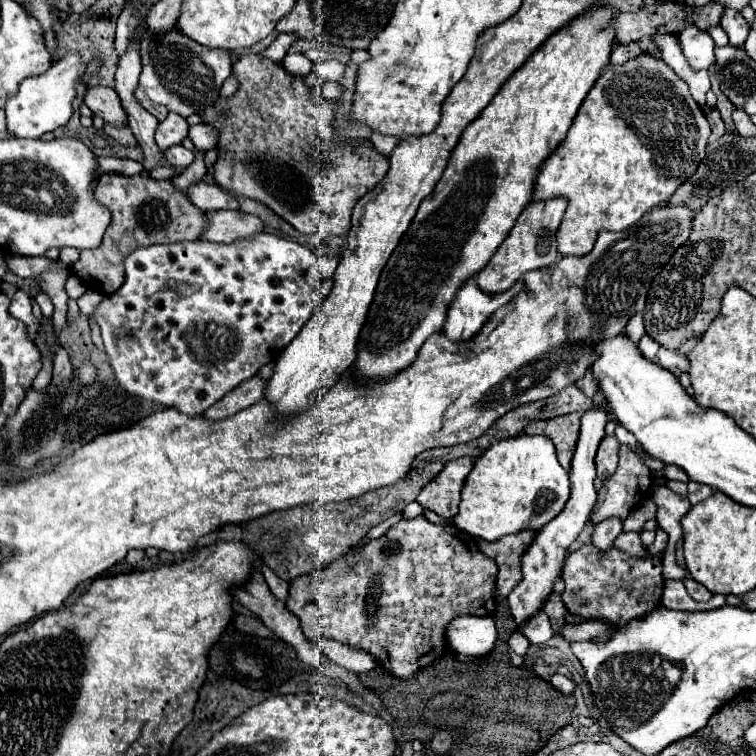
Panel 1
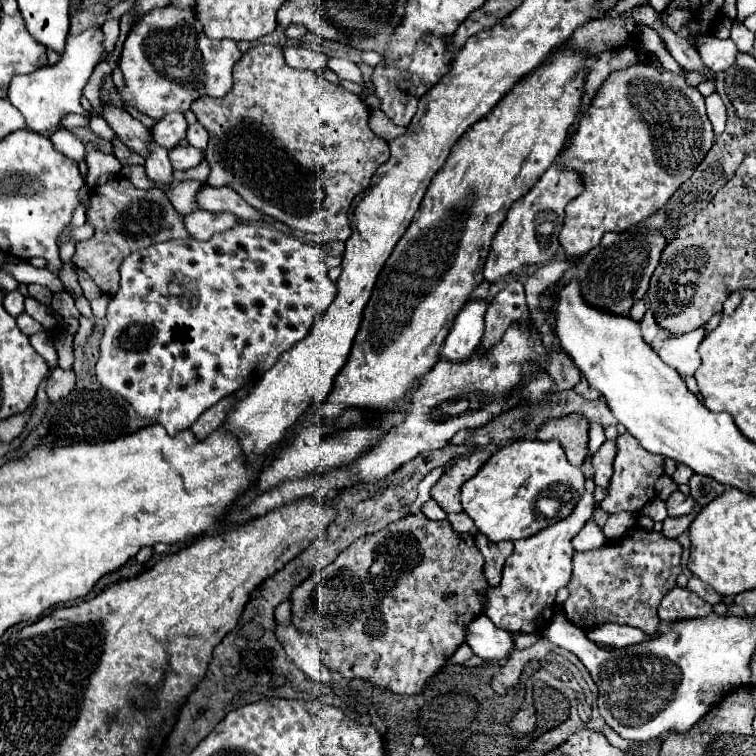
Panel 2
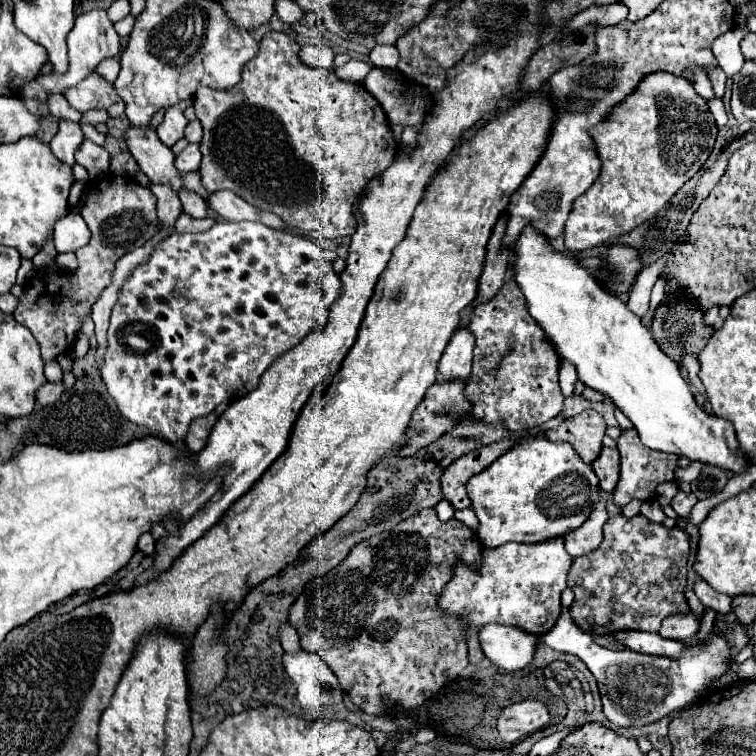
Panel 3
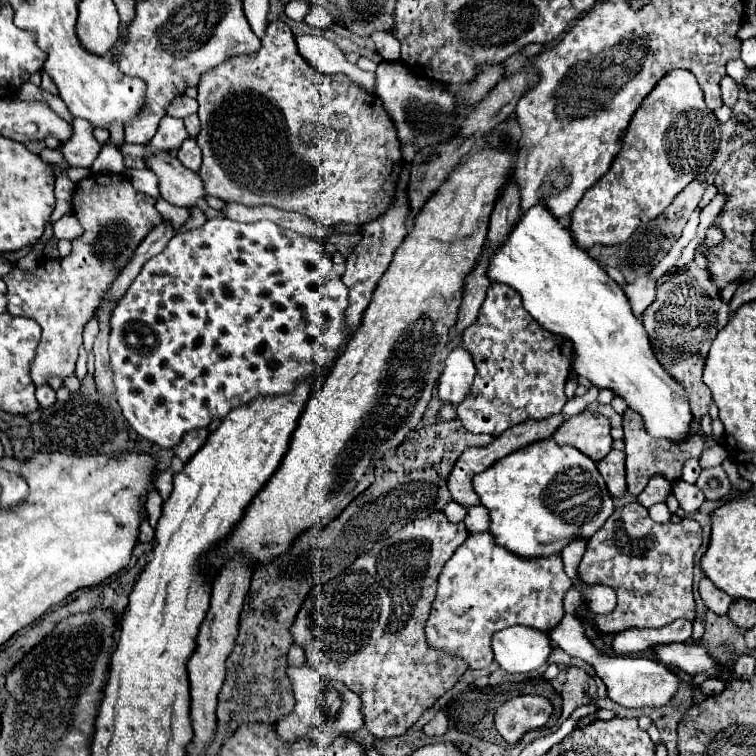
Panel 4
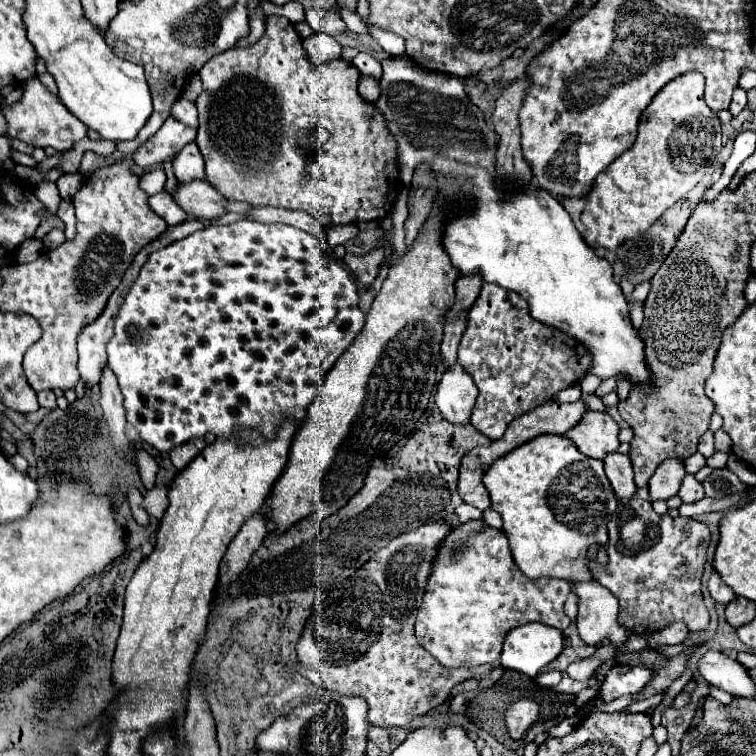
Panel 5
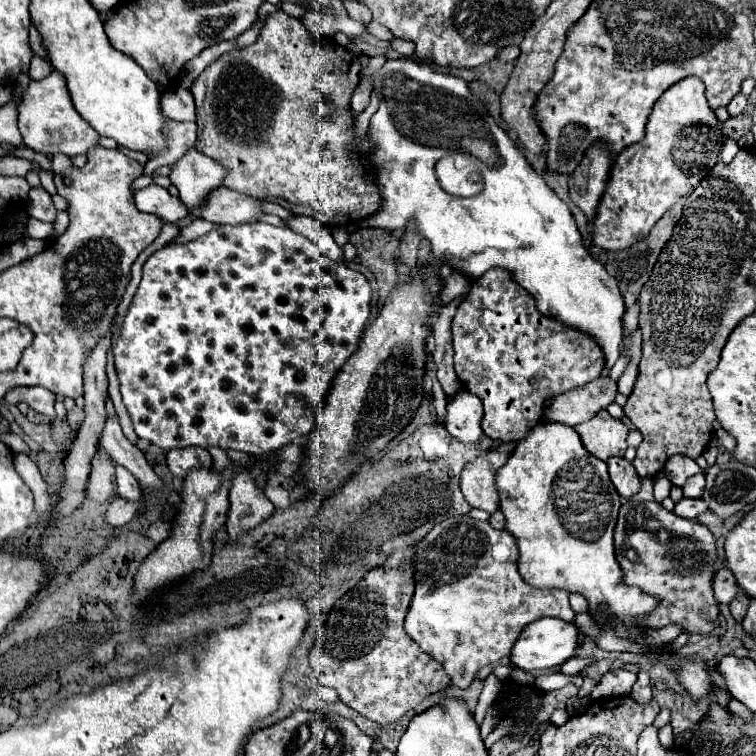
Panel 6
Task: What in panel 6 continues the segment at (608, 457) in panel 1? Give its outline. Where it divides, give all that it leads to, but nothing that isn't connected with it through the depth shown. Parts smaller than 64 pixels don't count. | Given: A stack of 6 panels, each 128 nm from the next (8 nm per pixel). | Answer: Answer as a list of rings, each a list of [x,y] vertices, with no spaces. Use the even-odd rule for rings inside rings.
[[[612,458],[608,462],[608,470],[610,470],[610,480],[622,498],[630,498],[640,490],[640,476],[634,470],[632,462],[624,458]]]

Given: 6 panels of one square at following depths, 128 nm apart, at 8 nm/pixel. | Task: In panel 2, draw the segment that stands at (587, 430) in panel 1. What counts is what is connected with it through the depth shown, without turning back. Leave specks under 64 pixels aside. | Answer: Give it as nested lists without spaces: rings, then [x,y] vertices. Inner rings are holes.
[[[592,424],[590,426],[590,442],[588,442],[588,448],[590,448],[590,456],[606,442],[606,436],[604,436],[604,428],[600,424]],[[592,468],[586,472],[588,480],[588,492],[584,494],[584,500],[576,506],[576,512],[568,516],[568,520],[560,520],[560,524],[554,524],[552,528],[538,532],[538,536],[530,536],[528,540],[516,540],[514,552],[508,556],[502,580],[498,586],[490,586],[482,590],[478,596],[484,604],[484,614],[496,624],[502,626],[508,632],[526,632],[526,634],[542,634],[554,616],[554,600],[556,592],[570,582],[572,576],[572,536],[580,532],[588,516],[594,512],[592,504]]]

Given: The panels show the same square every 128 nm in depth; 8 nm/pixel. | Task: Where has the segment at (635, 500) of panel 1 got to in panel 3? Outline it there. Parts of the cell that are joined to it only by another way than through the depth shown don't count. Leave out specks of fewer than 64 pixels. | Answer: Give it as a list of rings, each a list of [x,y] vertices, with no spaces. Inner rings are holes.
[[[636,428],[622,430],[622,434],[618,438],[618,452],[620,452],[620,480],[618,480],[618,486],[614,490],[614,502],[618,506],[626,506],[634,498],[642,498],[642,500],[654,498],[654,490],[658,484],[674,480],[674,472],[678,468],[680,456],[646,448],[640,442]]]

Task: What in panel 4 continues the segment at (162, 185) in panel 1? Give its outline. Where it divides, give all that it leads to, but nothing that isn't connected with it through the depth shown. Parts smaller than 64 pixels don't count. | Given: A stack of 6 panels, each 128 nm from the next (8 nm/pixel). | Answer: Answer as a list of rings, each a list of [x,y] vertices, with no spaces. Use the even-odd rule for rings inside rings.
[[[92,174],[76,184],[72,212],[84,228],[66,258],[40,262],[34,270],[12,268],[2,280],[8,286],[8,312],[28,316],[42,326],[42,340],[30,364],[34,386],[48,384],[50,378],[68,378],[74,374],[78,348],[82,346],[82,328],[94,316],[110,284],[128,264],[138,244],[152,232],[162,216],[154,208],[154,198],[138,192],[124,174]]]

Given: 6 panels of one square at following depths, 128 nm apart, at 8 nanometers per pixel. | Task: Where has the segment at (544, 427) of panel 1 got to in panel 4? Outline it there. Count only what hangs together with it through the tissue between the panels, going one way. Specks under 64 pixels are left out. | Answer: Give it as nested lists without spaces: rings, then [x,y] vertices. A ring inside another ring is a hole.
[[[584,410],[572,418],[568,418],[558,432],[554,432],[554,440],[558,444],[570,444],[578,448],[592,460],[602,460],[612,450],[612,436],[610,436],[610,420],[602,414],[594,414]]]

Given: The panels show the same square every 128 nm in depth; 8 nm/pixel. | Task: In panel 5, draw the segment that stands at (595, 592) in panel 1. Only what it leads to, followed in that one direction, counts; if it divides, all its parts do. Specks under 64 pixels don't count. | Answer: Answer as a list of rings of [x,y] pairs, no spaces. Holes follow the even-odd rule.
[[[630,498],[616,508],[616,516],[608,522],[610,542],[608,542],[608,564],[598,566],[594,562],[596,548],[590,548],[592,560],[592,574],[594,578],[608,588],[620,600],[620,624],[630,632],[638,634],[652,634],[658,632],[674,622],[684,622],[690,632],[702,632],[710,624],[710,614],[702,598],[702,582],[700,576],[704,574],[708,544],[710,544],[710,530],[692,518],[672,518],[668,514],[658,516],[648,500]]]

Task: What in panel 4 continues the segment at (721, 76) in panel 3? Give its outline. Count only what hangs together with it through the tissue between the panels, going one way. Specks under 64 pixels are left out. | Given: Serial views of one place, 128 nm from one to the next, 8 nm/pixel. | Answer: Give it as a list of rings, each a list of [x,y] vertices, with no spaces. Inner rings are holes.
[[[724,76],[724,80],[720,82],[720,88],[722,88],[724,104],[728,108],[734,108],[734,104],[738,102],[738,84],[730,76]]]

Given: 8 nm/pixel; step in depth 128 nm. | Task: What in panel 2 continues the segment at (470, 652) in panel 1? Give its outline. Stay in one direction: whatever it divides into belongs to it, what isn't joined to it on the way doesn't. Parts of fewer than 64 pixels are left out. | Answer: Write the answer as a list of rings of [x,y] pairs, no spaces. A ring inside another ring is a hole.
[[[480,614],[472,624],[468,624],[466,644],[486,662],[500,662],[508,658],[514,650],[514,636],[502,628],[496,628],[488,616]]]

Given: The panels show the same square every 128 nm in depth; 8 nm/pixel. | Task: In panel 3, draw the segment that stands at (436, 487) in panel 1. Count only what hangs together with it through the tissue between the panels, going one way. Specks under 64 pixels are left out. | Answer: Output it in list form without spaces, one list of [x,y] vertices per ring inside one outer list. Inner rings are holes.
[[[506,438],[506,440],[500,440],[500,442],[492,442],[488,446],[482,446],[474,452],[468,452],[468,454],[460,456],[458,460],[454,460],[442,474],[444,498],[456,510],[472,506],[472,500],[468,498],[468,492],[466,492],[466,482],[474,474],[486,470],[494,460],[498,460],[502,454],[506,454],[516,444],[518,444],[518,440]]]

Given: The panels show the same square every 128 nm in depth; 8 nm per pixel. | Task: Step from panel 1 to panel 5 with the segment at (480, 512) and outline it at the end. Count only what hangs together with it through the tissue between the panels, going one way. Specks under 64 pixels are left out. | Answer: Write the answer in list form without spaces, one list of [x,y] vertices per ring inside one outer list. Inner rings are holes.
[[[540,434],[532,440],[528,440],[526,444],[518,446],[516,450],[512,450],[510,454],[502,456],[500,460],[496,460],[492,464],[492,468],[484,474],[484,486],[486,490],[490,492],[490,498],[492,498],[492,510],[496,510],[500,516],[502,516],[502,532],[506,534],[508,542],[510,542],[510,550],[512,550],[512,556],[514,556],[514,562],[518,564],[518,568],[522,570],[522,574],[528,578],[528,580],[538,580],[538,578],[558,578],[558,580],[566,580],[570,584],[574,582],[588,582],[588,580],[594,580],[592,572],[590,572],[590,562],[588,562],[588,550],[590,546],[598,546],[598,552],[596,552],[596,562],[598,564],[606,564],[608,562],[608,554],[604,552],[606,550],[606,544],[608,544],[608,522],[618,506],[618,498],[604,474],[604,462],[602,460],[594,460],[594,458],[588,458],[584,456],[576,444],[566,438],[566,436],[560,436],[560,434]]]

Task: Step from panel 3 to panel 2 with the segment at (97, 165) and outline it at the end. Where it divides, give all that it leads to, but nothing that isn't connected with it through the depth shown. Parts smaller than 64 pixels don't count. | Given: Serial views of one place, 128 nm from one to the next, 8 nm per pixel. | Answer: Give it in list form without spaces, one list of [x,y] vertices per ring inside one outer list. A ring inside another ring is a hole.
[[[98,150],[88,152],[84,160],[88,164],[86,182],[88,182],[90,188],[98,188],[100,184],[106,184],[122,168],[122,164],[112,154],[104,154],[104,152],[98,152]]]

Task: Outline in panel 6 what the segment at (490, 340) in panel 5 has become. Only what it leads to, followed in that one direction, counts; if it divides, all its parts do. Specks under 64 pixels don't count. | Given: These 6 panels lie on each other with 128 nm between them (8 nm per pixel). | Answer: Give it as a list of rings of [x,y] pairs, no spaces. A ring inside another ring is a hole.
[[[492,268],[472,284],[470,294],[460,302],[452,320],[452,336],[456,352],[454,370],[464,388],[480,396],[484,404],[484,432],[498,442],[524,440],[540,422],[546,400],[554,400],[574,386],[598,378],[604,368],[604,352],[596,340],[586,332],[562,324],[556,318],[540,314],[534,296],[528,294],[506,268]]]

